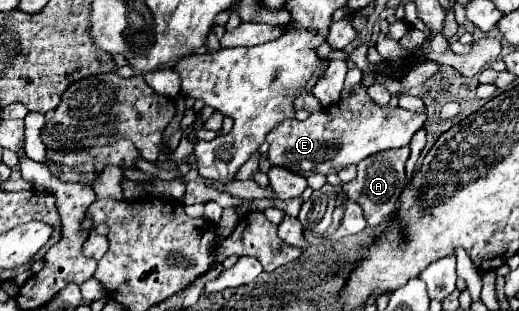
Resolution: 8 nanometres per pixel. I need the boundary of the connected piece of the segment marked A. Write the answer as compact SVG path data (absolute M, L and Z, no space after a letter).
M402 146L398 150L384 150L382 154L374 154L370 158L364 158L358 164L358 176L344 184L344 192L348 194L350 200L358 202L364 210L364 218L368 226L380 226L388 220L392 210L396 210L396 202L400 198L400 192L406 186L406 176L404 176L404 164L410 156L410 146Z

